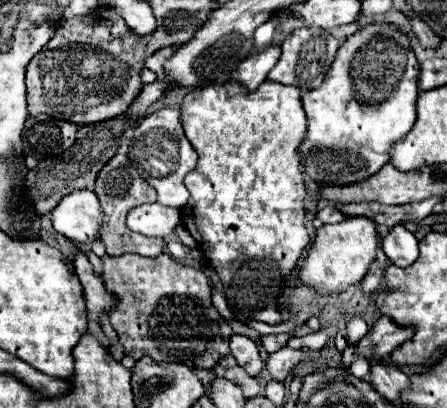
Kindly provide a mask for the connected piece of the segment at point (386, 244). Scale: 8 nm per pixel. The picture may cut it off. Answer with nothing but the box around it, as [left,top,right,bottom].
[382,226,418,268]

